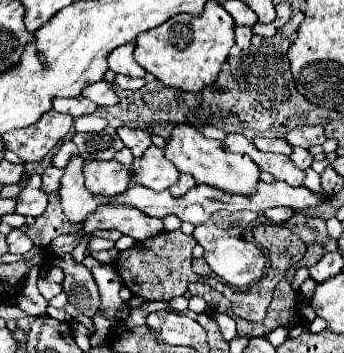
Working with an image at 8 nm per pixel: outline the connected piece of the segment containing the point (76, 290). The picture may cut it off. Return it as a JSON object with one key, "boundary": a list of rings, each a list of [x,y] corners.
{"boundary":[[[59,254],[53,258],[53,264],[61,266],[65,272],[63,290],[69,298],[69,304],[73,304],[79,312],[93,318],[93,314],[101,308],[101,298],[97,284],[91,276],[91,270],[83,264],[75,264],[71,254]]]}

